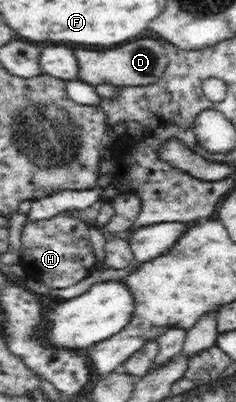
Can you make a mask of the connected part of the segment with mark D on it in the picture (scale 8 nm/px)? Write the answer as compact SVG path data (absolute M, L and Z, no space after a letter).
M141 39L125 41L125 45L113 45L109 51L75 51L79 61L78 79L89 85L111 84L119 88L144 86L155 83L166 71L168 55L161 41Z

